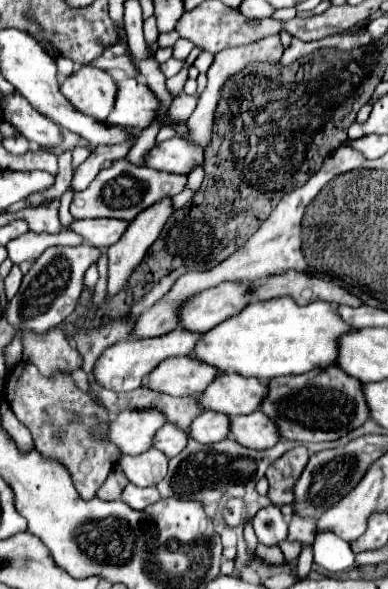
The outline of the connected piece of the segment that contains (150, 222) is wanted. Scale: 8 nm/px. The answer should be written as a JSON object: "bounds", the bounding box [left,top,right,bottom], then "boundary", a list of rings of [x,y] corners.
{"bounds":[108,199,174,297],"boundary":[[[160,199],[160,203],[156,203],[156,207],[148,207],[148,211],[142,211],[130,225],[128,229],[124,231],[124,235],[120,237],[120,241],[112,247],[108,247],[108,259],[110,259],[110,265],[108,265],[108,297],[120,293],[124,289],[124,285],[128,283],[130,279],[130,273],[134,271],[136,265],[140,265],[140,261],[144,259],[148,247],[156,241],[156,237],[160,235],[166,219],[174,213],[174,205],[172,205],[172,199]]]}

